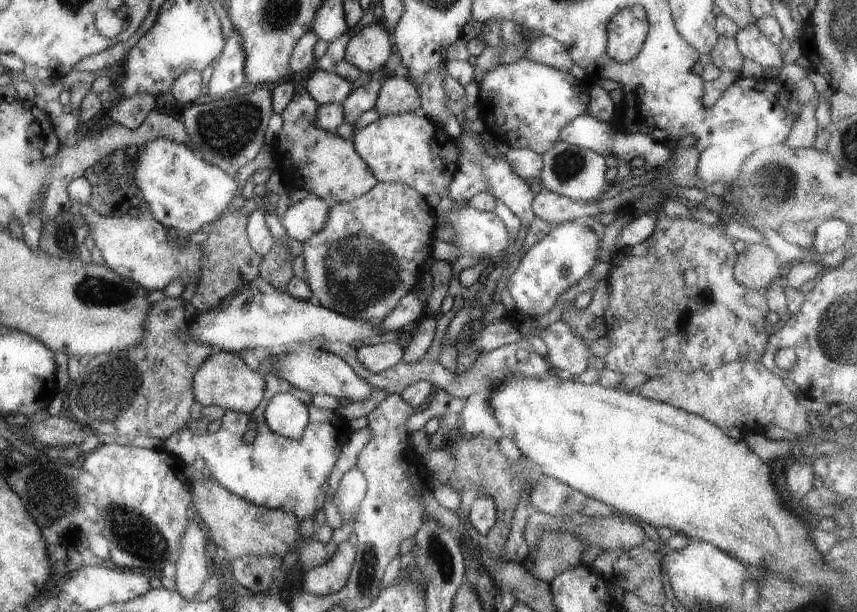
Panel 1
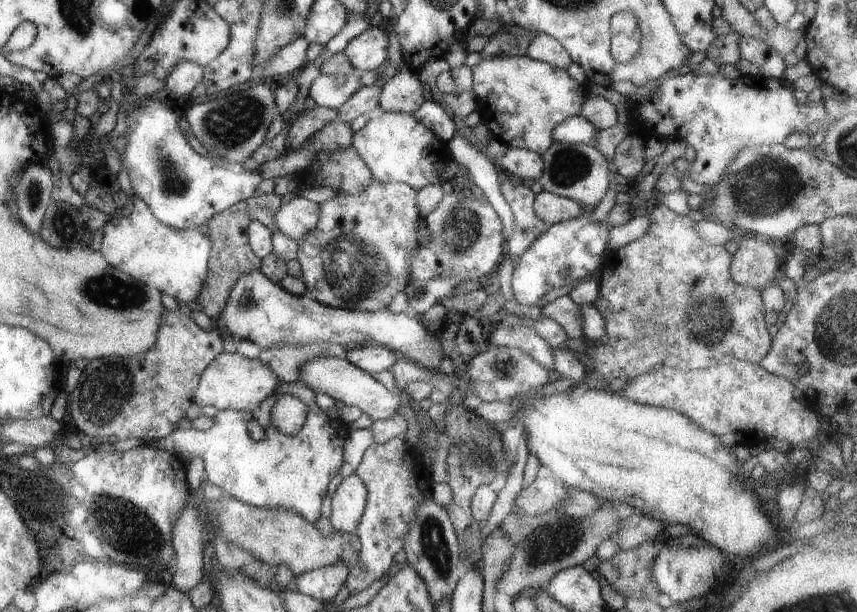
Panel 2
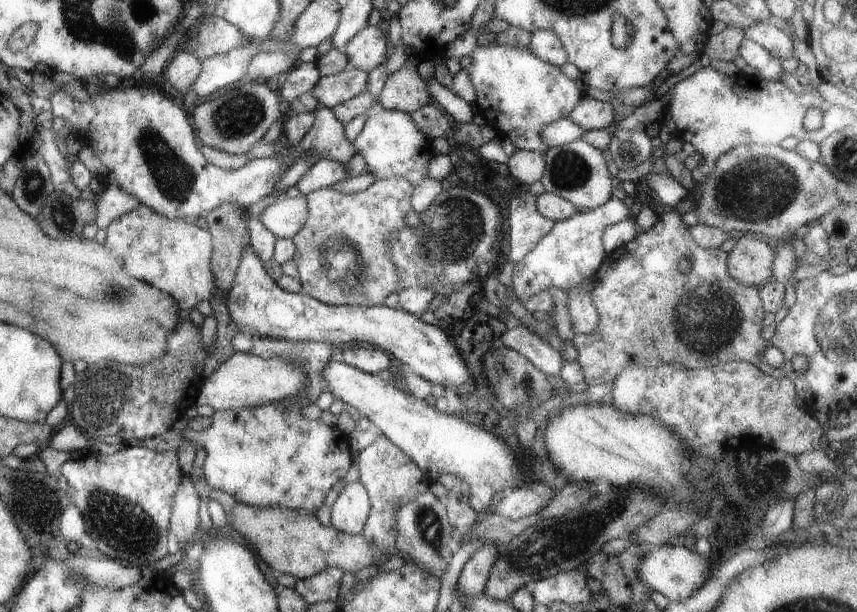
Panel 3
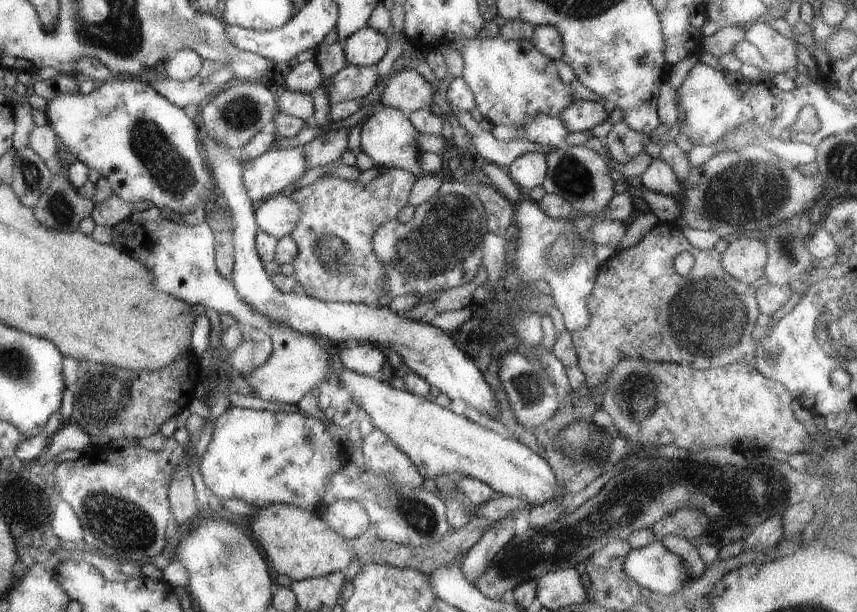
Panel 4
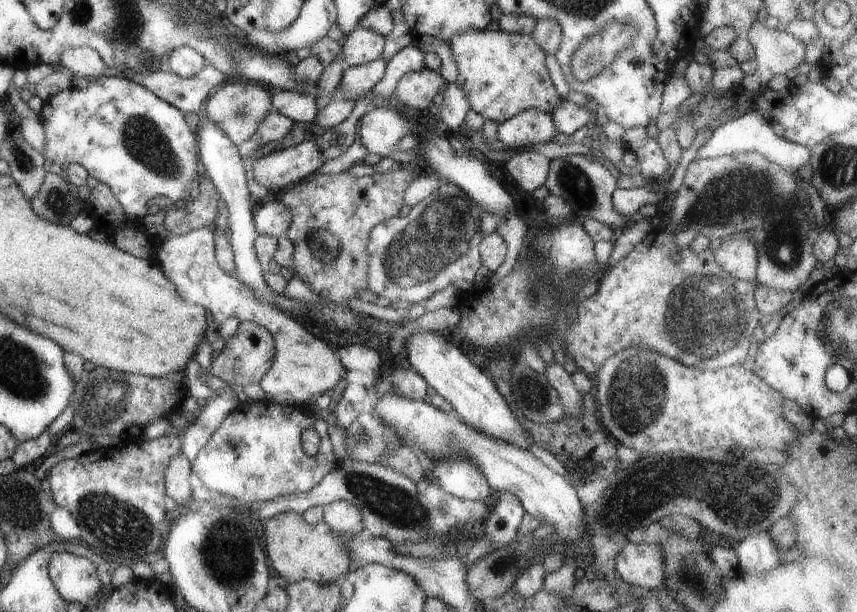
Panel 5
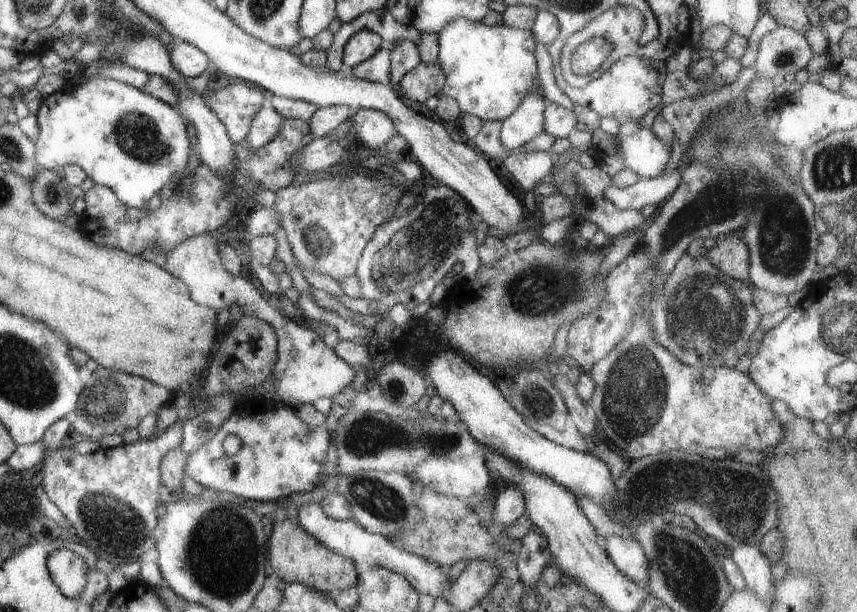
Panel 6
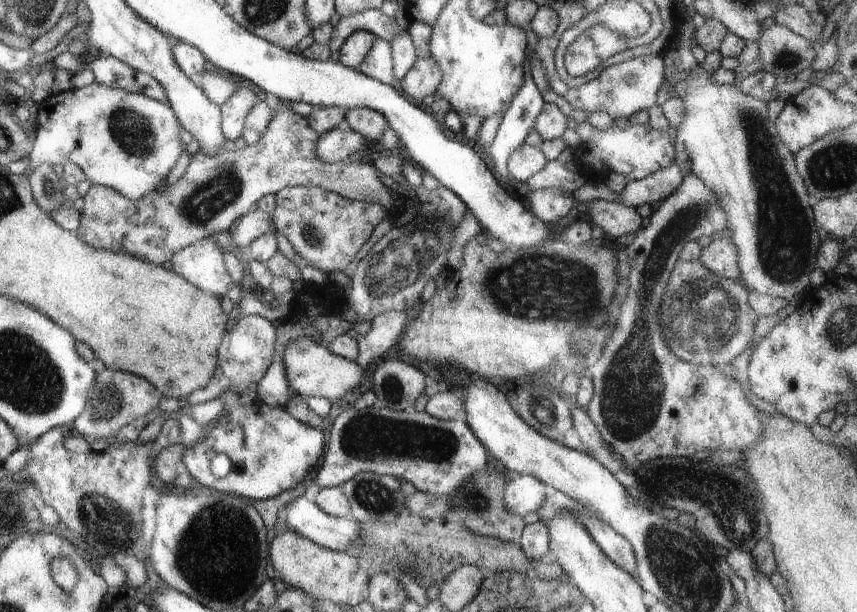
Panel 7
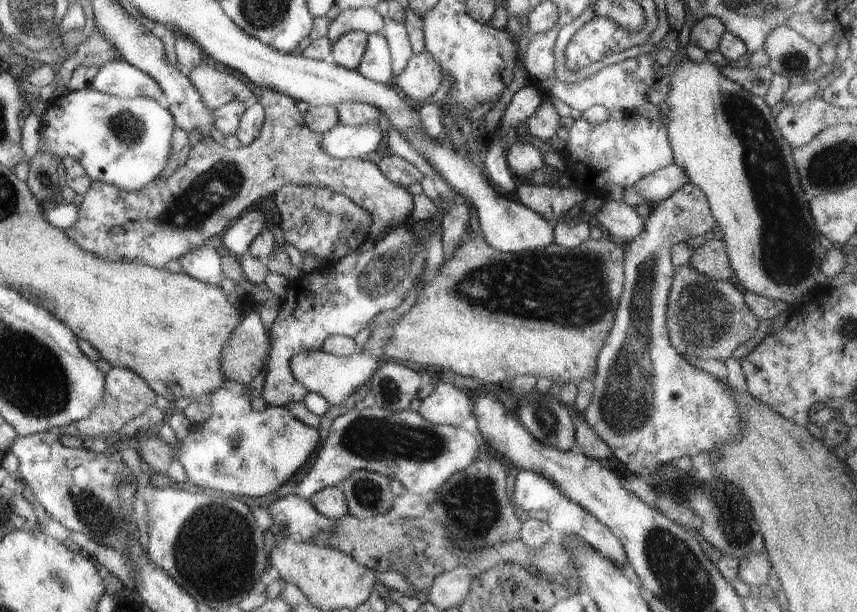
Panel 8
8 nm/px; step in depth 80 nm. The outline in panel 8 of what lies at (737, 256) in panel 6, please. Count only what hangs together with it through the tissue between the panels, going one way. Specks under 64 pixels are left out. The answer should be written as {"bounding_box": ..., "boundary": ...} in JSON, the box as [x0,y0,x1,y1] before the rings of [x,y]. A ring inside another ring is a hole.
{"bounding_box":[687,239,732,280],"boundary":[[[723,239],[706,240],[701,246],[694,248],[687,266],[710,279],[731,280],[732,270]]]}

